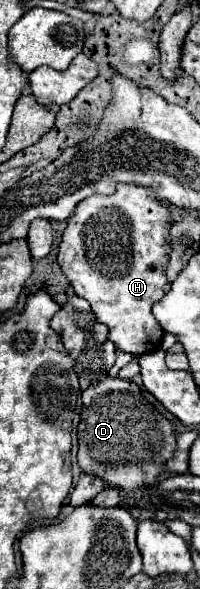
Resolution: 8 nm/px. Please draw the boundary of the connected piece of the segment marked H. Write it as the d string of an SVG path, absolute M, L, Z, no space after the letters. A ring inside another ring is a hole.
M124 184L124 186L118 186L118 190L112 194L112 196L92 196L92 198L86 198L84 202L80 202L80 206L76 206L74 210L74 216L68 220L68 226L62 234L62 242L60 242L60 250L58 250L58 264L62 268L62 272L66 274L66 278L70 280L72 288L76 290L76 294L84 300L90 302L92 306L92 312L94 316L104 324L108 326L108 338L112 340L112 344L122 350L122 352L128 352L132 356L142 356L142 354L148 354L148 352L154 352L154 350L160 350L160 344L162 344L162 336L164 336L164 330L160 328L160 324L156 322L154 314L152 314L152 306L164 298L164 294L168 292L168 280L166 280L166 262L168 262L168 226L172 224L172 218L170 218L170 212L166 210L166 206L162 202L156 202L156 198L152 198L152 190L144 190L142 186L132 186L132 184Z

